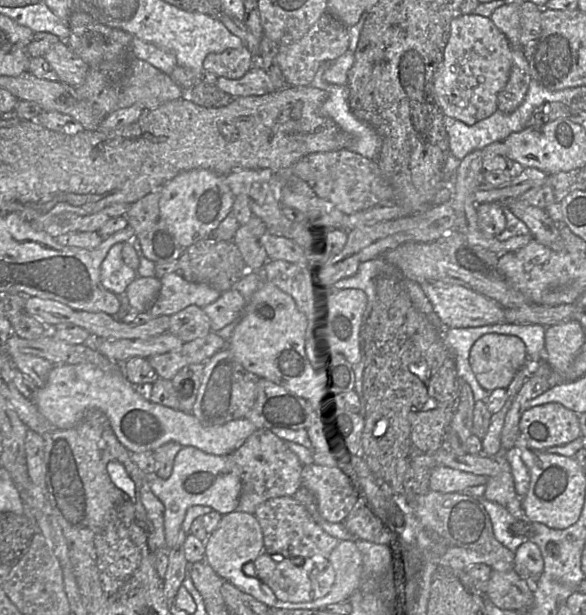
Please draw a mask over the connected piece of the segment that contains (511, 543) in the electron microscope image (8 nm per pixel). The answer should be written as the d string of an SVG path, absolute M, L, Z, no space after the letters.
M484 502L484 504L486 506L485 510L490 517L496 540L515 554L519 546L526 540L515 536L511 532L511 526L517 520L523 520L523 518L514 517L504 506L499 504L490 502Z

